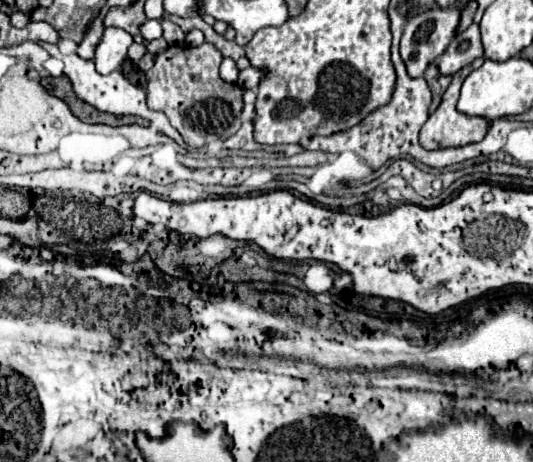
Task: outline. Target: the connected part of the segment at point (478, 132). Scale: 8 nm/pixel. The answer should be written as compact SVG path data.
M484 57L476 59L474 63L466 65L464 69L460 69L454 77L452 77L452 83L450 87L446 89L446 93L442 95L442 103L440 107L428 117L428 121L424 123L424 127L420 129L420 145L424 149L446 149L446 147L464 147L464 145L470 145L470 143L478 143L484 139L486 135L486 119L484 117L468 117L468 115L462 115L460 111L456 111L456 99L460 95L460 87L464 83L464 79L468 77L468 73L472 73L476 67L480 67L484 63Z

